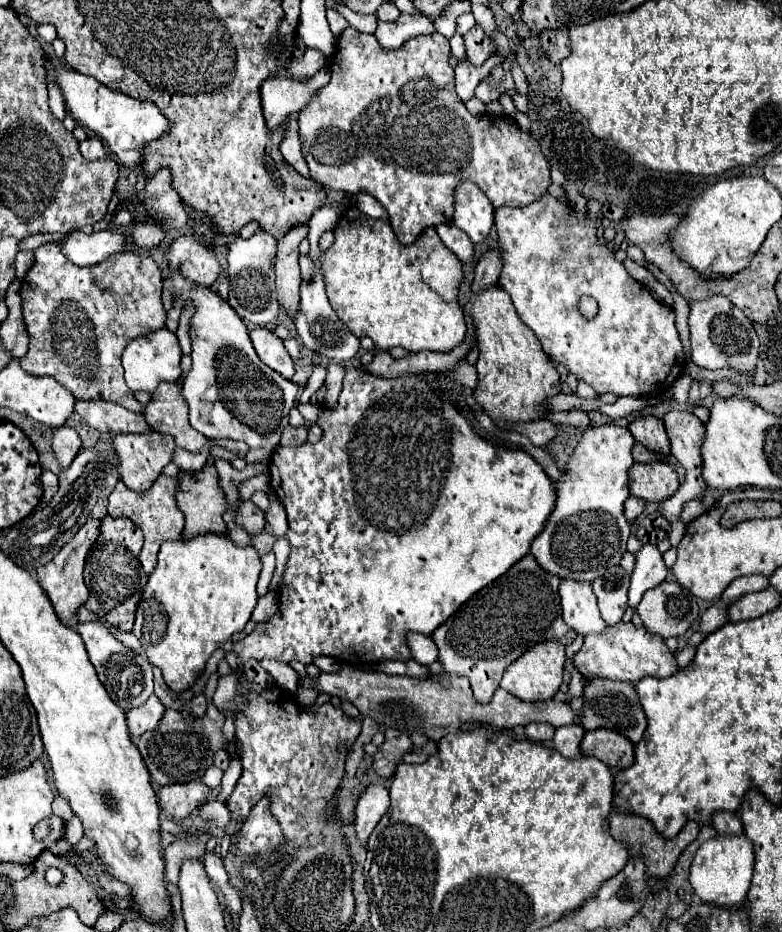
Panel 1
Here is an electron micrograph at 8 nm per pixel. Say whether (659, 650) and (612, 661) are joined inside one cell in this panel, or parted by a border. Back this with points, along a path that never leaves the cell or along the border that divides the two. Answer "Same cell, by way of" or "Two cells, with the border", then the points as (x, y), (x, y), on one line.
Same cell, by way of (620, 642)

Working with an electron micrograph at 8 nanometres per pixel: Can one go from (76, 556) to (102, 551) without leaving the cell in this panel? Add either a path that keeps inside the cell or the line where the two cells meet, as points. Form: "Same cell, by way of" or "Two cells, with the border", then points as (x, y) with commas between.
Two cells, with the border (84, 606), (90, 596), (89, 589), (85, 584), (84, 567), (88, 553), (94, 546), (98, 535), (100, 535), (102, 520)

